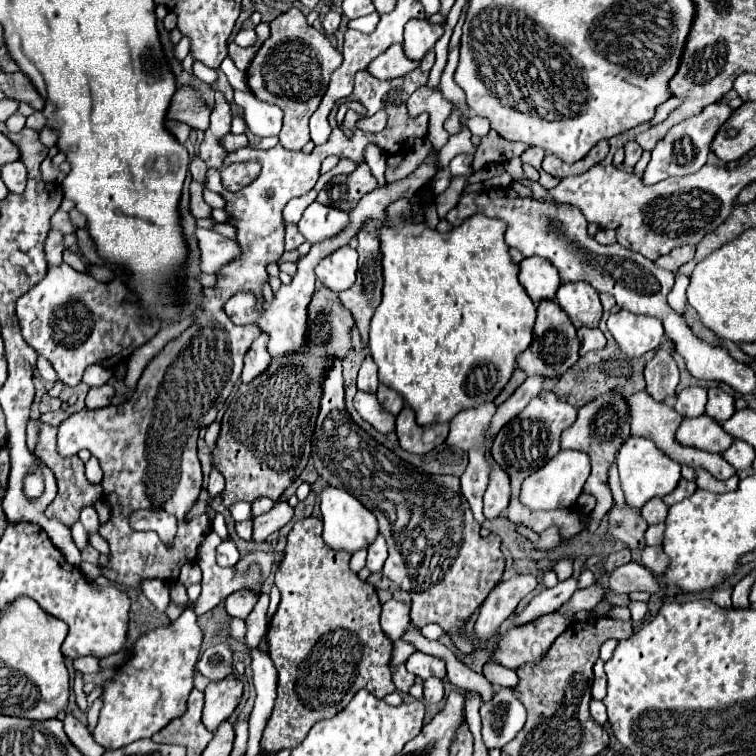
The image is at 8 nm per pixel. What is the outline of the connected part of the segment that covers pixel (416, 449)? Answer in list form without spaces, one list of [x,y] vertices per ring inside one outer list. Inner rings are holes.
[[[404,406],[404,410],[396,416],[396,434],[402,450],[422,456],[446,440],[448,424],[418,426],[414,420],[414,410]]]

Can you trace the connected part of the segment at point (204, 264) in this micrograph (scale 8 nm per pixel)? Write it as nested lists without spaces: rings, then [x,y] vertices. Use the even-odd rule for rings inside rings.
[[[198,228],[196,240],[200,248],[200,270],[206,274],[216,274],[224,262],[230,262],[230,258],[238,254],[238,246],[234,246],[234,240],[224,238],[212,230]]]

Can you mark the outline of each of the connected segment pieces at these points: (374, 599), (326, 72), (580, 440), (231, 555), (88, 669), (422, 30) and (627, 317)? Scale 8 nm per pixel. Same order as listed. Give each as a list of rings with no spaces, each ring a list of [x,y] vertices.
[[[310,516],[296,522],[288,536],[286,556],[276,572],[276,586],[282,600],[266,634],[270,658],[278,670],[278,698],[260,740],[264,752],[274,754],[282,748],[296,748],[318,720],[336,716],[360,688],[368,688],[368,692],[376,698],[384,698],[396,690],[390,672],[392,640],[380,628],[378,594],[372,584],[360,580],[358,574],[350,570],[350,558],[352,554],[334,552],[324,544],[320,518]]]
[[[290,8],[270,22],[270,36],[256,52],[246,70],[246,82],[252,94],[268,104],[276,104],[284,112],[284,126],[280,132],[280,144],[286,150],[302,150],[310,142],[308,120],[318,108],[330,74],[342,64],[342,54],[330,44],[330,40],[308,26],[306,16],[298,8]]]
[[[608,392],[600,398],[596,398],[594,402],[582,406],[578,410],[576,422],[562,434],[562,448],[582,450],[592,460],[592,472],[590,472],[590,476],[584,484],[584,492],[592,494],[598,500],[596,508],[590,512],[590,524],[588,524],[590,532],[596,532],[602,518],[606,516],[606,512],[612,506],[612,492],[610,492],[610,486],[608,486],[608,468],[614,462],[614,452],[620,446],[620,440],[628,434],[630,434],[630,422],[626,418],[626,402],[616,392]]]
[[[226,540],[226,542],[218,544],[218,548],[216,548],[216,562],[220,566],[234,566],[238,560],[240,560],[240,554],[238,554],[238,550],[236,550],[232,540]]]
[[[74,658],[72,666],[76,668],[76,672],[82,672],[82,674],[92,674],[92,672],[98,672],[98,658]]]
[[[410,20],[404,28],[404,54],[410,60],[420,60],[426,50],[432,50],[442,36],[442,24],[430,24],[428,20]]]
[[[628,310],[610,314],[608,330],[620,350],[630,358],[644,356],[648,350],[656,350],[664,340],[662,322],[658,322],[658,318],[632,314]]]

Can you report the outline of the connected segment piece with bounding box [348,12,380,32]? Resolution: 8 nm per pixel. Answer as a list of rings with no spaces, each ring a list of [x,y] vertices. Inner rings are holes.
[[[374,12],[374,14],[370,14],[370,16],[364,16],[364,18],[358,18],[358,20],[348,22],[348,26],[350,26],[350,28],[356,28],[356,30],[360,30],[360,32],[372,32],[372,30],[376,28],[378,20],[380,20],[380,16]]]

